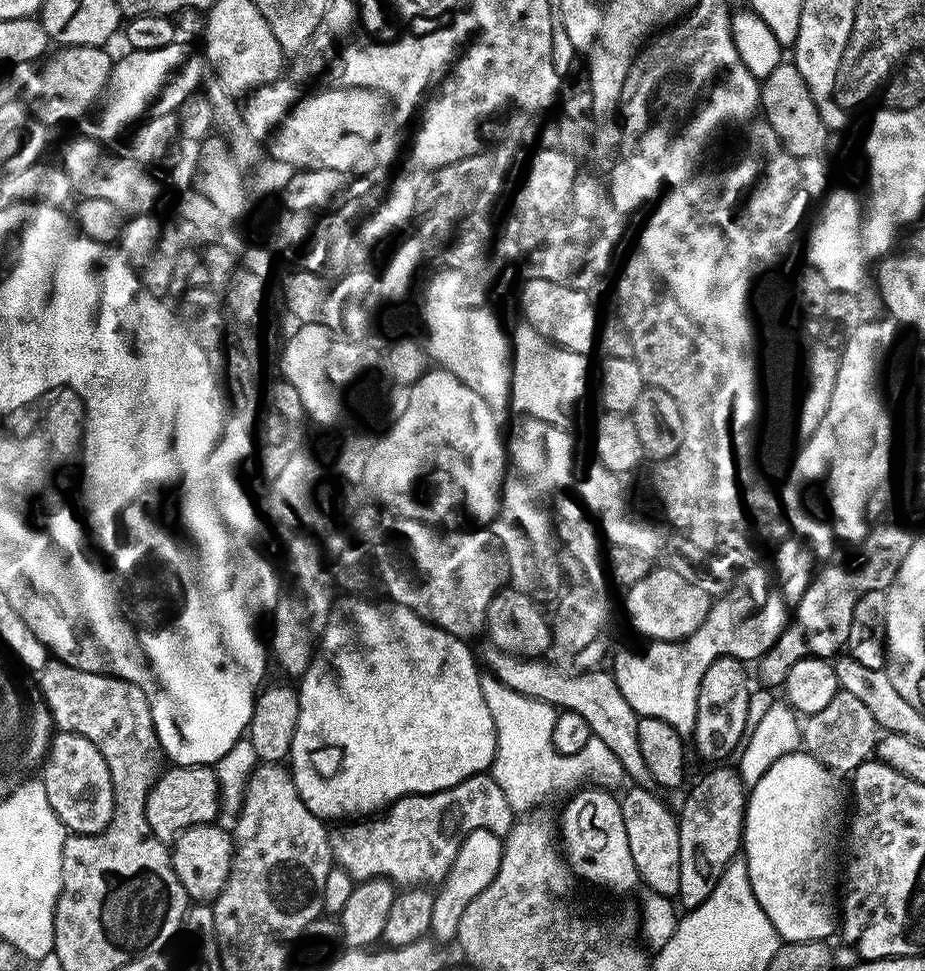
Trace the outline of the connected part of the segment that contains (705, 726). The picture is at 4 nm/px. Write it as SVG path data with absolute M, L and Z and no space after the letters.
M723 656L718 658L711 666L710 670L706 670L706 674L702 674L702 682L698 690L698 710L694 718L694 730L690 737L690 744L696 747L696 752L704 760L712 760L708 762L724 762L728 755L735 753L741 747L742 741L745 739L746 733L750 728L750 716L748 720L748 676L750 680L750 672L746 669L745 661L735 660L732 656Z

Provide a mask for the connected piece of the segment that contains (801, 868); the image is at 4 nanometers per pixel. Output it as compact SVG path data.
M797 750L778 758L762 778L758 778L751 785L746 796L746 807L744 810L744 838L742 841L742 858L748 864L748 877L750 886L754 890L754 898L758 898L758 906L766 910L766 918L774 926L781 941L790 944L805 944L811 940L827 941L828 936L837 935L838 932L838 876L836 880L836 868L832 865L832 859L836 856L836 847L840 844L840 831L846 828L846 788L840 785L841 777L830 771L822 762L818 762L810 753Z

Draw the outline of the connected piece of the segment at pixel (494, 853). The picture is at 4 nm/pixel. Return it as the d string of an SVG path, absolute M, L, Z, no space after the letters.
M479 828L470 830L458 846L458 854L454 854L454 862L446 877L439 885L434 895L434 911L430 917L430 932L437 941L455 941L458 922L462 918L462 910L476 897L486 890L498 872L500 865L500 853L502 851L502 840L497 833Z

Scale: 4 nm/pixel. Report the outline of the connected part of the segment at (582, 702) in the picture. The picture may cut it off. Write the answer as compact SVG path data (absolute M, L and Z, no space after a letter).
M491 646L485 648L484 656L482 652L483 667L495 676L498 682L510 686L510 690L514 690L518 694L538 698L557 710L582 714L582 718L586 718L586 722L592 727L592 734L602 742L606 742L606 746L610 746L610 750L614 750L618 762L622 762L625 777L629 781L632 780L633 785L641 788L651 789L653 787L650 770L646 770L638 750L640 717L630 706L630 702L626 702L626 698L622 698L622 690L618 690L618 682L611 671L597 670L573 674L562 671L544 658L524 660L520 656L506 654Z

